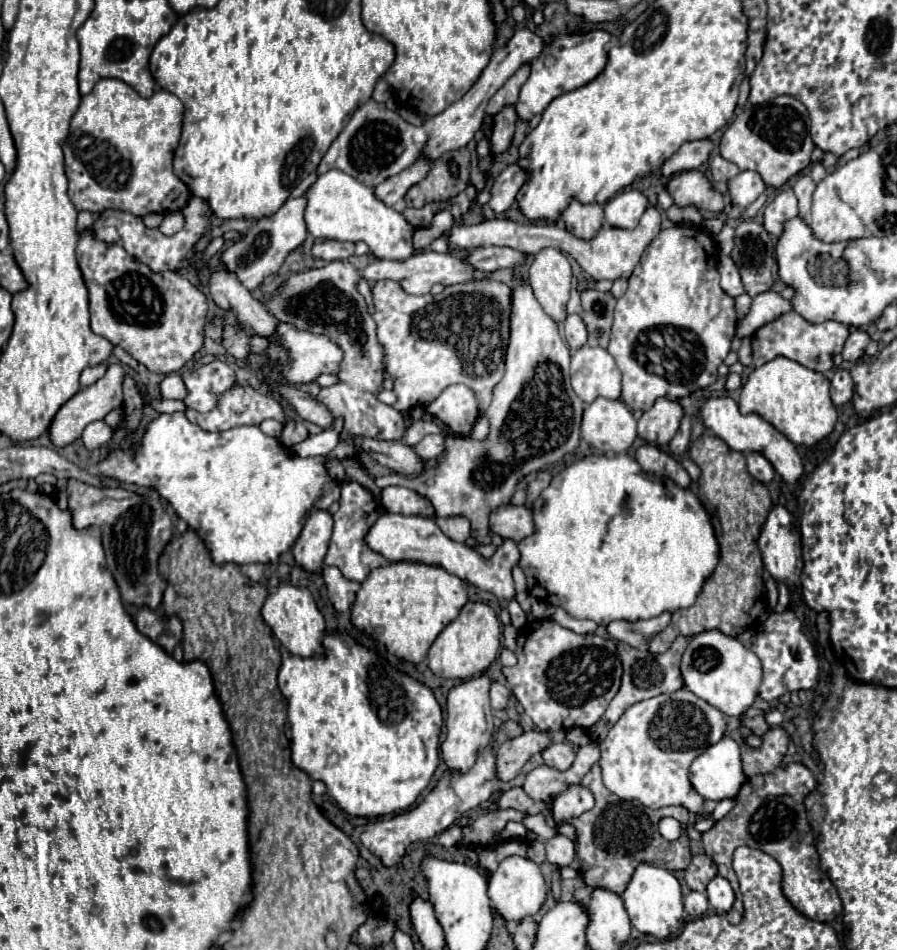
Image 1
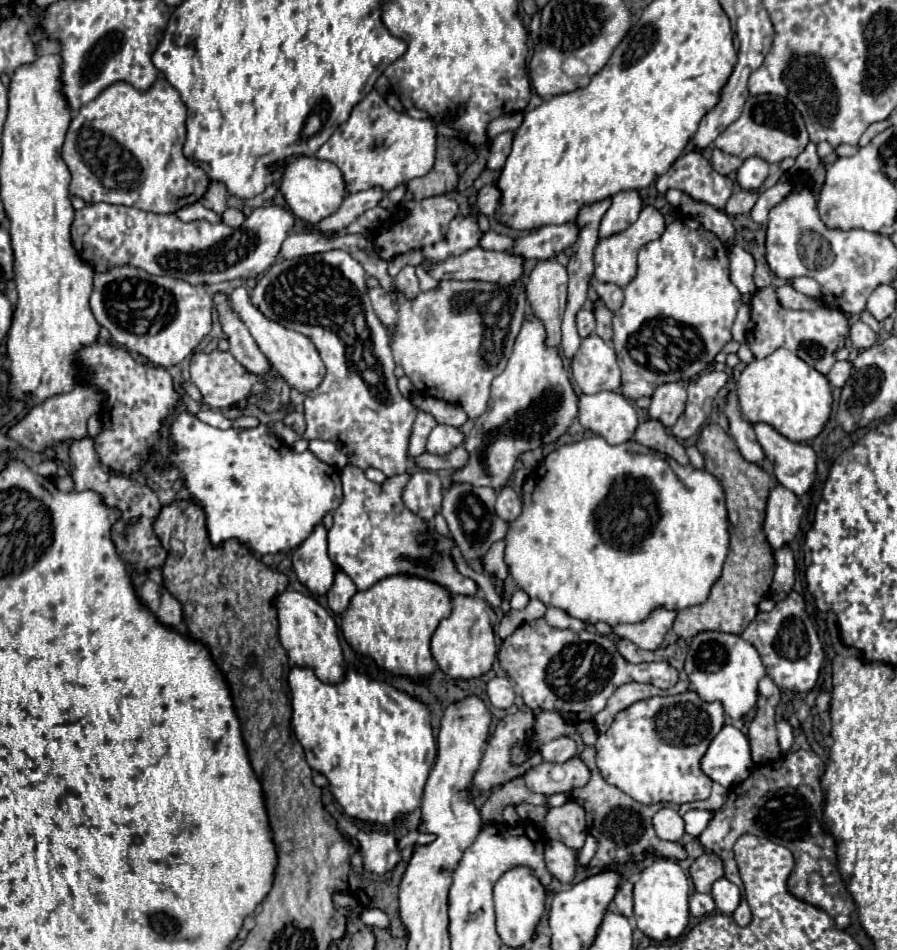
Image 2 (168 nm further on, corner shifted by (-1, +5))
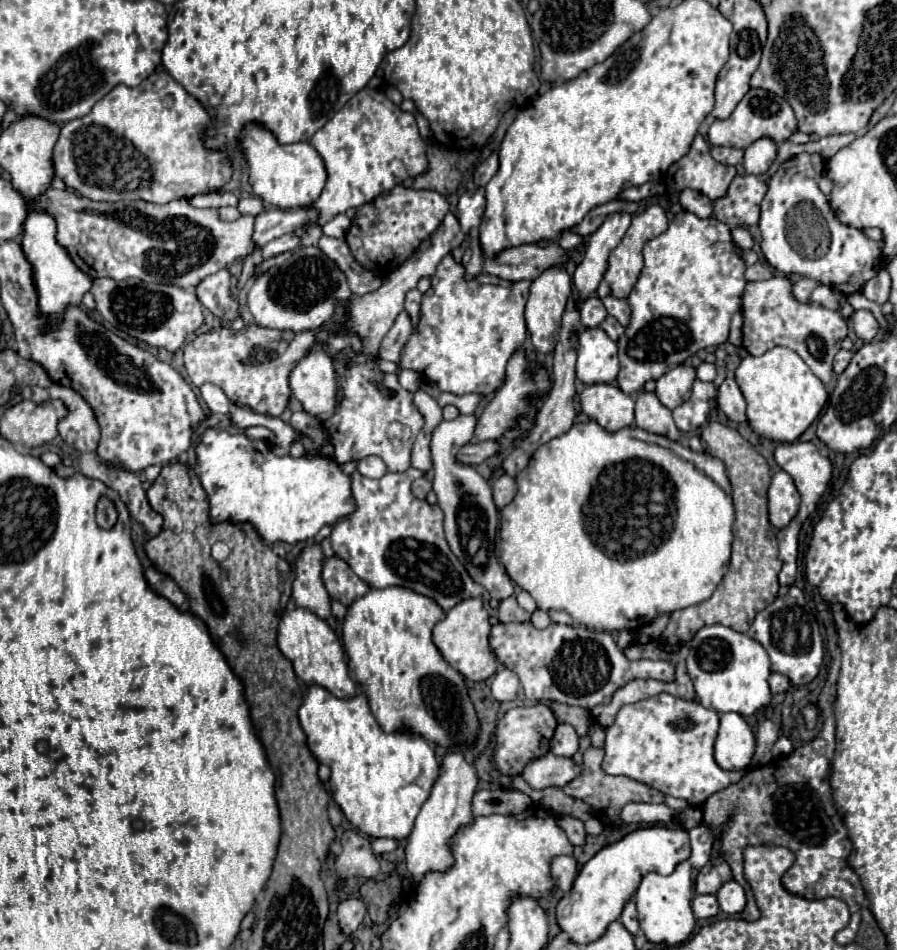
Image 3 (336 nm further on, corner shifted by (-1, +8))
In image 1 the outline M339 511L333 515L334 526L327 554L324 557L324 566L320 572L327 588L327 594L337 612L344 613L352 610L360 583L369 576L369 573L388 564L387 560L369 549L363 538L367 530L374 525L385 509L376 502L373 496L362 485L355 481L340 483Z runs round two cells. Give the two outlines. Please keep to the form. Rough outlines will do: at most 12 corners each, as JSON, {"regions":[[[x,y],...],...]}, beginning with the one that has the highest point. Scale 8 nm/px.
{"regions":[[[340,483],[324,566],[359,584],[388,564],[363,538],[385,509]],[[335,566],[320,572],[332,606],[351,611],[361,585]]]}

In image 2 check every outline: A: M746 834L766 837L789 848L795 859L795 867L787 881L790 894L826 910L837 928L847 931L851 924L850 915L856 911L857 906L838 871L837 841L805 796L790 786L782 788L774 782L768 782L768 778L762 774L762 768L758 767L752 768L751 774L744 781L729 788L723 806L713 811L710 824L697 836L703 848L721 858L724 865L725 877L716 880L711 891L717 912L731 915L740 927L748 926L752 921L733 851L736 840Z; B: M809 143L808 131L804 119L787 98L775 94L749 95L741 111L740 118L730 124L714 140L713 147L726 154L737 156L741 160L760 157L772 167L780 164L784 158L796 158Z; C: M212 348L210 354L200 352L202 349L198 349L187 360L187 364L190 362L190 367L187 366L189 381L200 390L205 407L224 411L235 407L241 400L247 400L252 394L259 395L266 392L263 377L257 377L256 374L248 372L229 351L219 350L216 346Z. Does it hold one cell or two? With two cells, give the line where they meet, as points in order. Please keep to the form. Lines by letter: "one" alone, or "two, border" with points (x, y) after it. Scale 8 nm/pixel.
A: two, border (725, 877), (740, 891), (739, 903), (731, 915)
B: one
C: one

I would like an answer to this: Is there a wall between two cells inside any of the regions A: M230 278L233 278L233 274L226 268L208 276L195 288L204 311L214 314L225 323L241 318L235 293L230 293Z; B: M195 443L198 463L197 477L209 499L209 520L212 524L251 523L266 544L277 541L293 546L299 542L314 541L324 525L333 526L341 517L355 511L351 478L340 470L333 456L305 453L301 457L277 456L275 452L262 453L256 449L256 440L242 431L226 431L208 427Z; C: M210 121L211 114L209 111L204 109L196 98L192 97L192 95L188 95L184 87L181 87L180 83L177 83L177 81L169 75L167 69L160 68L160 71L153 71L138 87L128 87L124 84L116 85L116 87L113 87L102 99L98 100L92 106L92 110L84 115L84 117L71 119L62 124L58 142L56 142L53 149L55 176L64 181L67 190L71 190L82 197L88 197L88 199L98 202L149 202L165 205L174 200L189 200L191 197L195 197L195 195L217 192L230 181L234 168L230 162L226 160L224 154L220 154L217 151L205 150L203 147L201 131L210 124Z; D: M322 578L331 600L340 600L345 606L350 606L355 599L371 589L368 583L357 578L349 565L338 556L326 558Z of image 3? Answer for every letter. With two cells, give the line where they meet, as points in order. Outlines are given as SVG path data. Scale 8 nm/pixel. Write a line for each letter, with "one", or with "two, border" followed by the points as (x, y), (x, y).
A: one
B: one
C: one
D: one

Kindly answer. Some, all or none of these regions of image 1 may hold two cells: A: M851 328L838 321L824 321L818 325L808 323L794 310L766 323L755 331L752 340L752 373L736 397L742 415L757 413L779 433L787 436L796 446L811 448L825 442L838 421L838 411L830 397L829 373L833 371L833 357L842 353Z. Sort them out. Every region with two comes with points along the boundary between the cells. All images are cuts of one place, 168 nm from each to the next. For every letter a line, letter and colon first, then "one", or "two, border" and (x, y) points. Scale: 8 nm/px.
A: two, border (754, 368), (777, 356), (786, 356), (808, 368), (828, 375)

